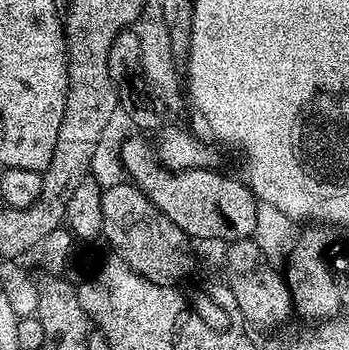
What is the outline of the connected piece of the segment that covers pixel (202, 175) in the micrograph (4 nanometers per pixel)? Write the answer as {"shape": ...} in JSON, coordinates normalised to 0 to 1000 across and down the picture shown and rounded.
{"shape":[[[375,383],[350,411],[350,463],[352,486],[358,500],[367,506],[370,523],[387,526],[407,551],[438,577],[447,591],[458,597],[481,623],[493,623],[493,634],[504,634],[504,646],[516,646],[516,657],[527,657],[536,674],[553,680],[559,689],[587,691],[596,686],[645,686],[645,689],[673,689],[673,686],[711,686],[719,683],[734,657],[734,623],[736,623],[736,594],[742,589],[742,569],[731,560],[728,546],[716,540],[716,529],[696,520],[691,511],[668,514],[659,503],[645,503],[642,494],[625,491],[636,486],[616,486],[613,480],[542,480],[524,491],[490,491],[481,480],[467,480],[456,471],[447,454],[447,423],[438,409],[430,411],[415,400],[421,394],[407,383]]]}

